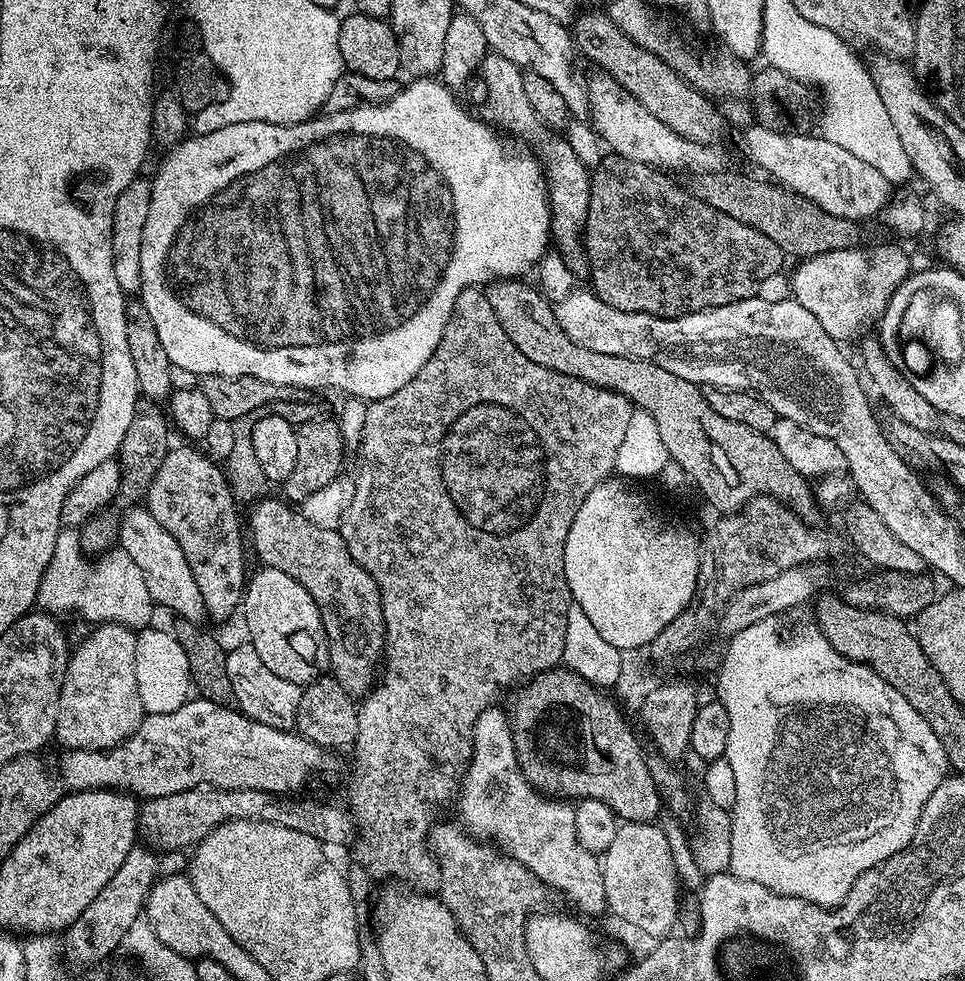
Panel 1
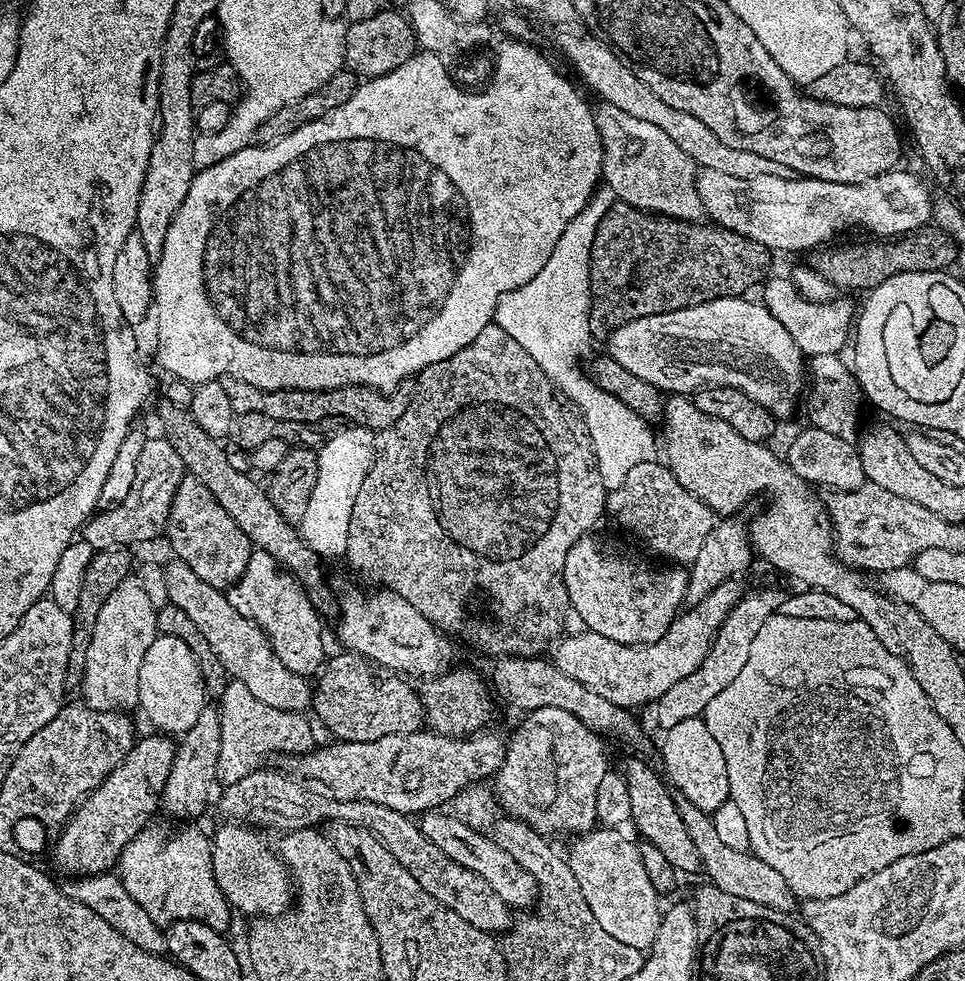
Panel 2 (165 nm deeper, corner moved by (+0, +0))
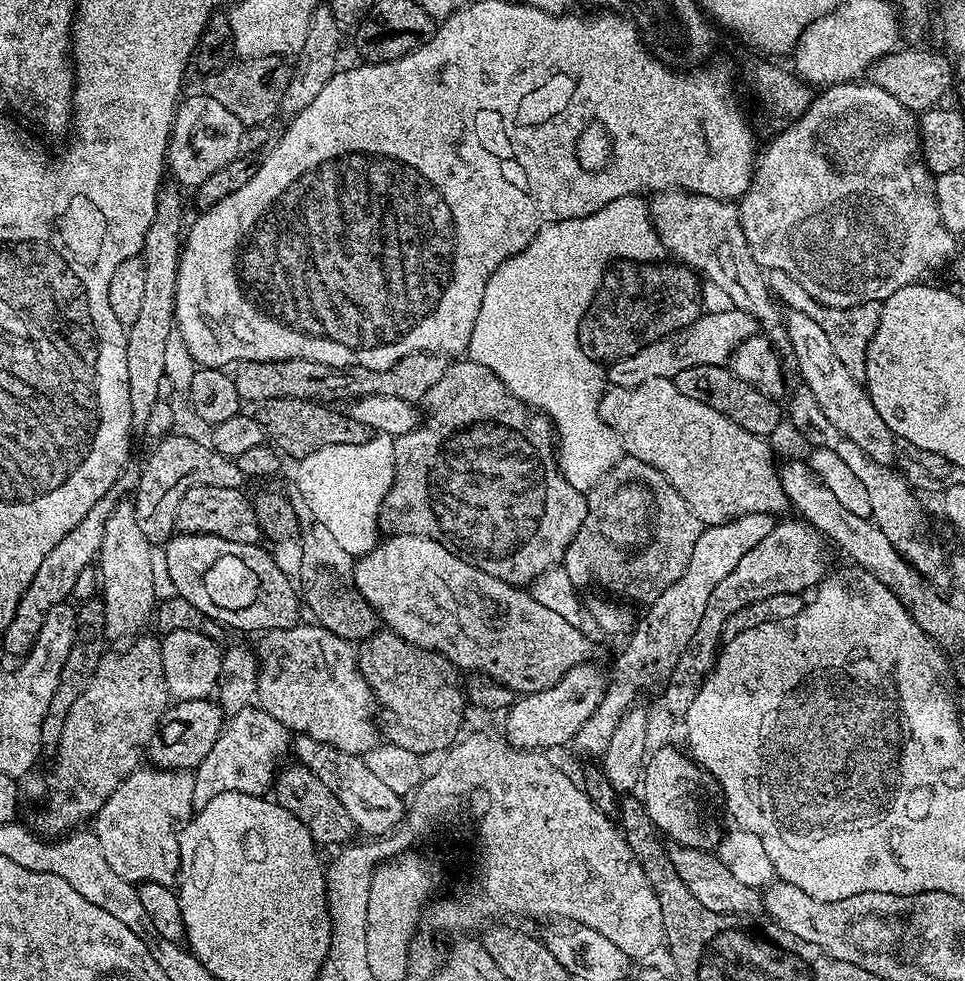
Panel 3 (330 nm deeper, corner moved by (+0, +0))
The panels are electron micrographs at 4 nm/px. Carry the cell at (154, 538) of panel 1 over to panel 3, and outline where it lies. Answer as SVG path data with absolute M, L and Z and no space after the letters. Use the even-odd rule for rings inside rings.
M315 622L273 628L259 637L256 700L259 707L286 725L289 733L309 736L355 756L378 744L374 697L356 661L353 641L338 638Z

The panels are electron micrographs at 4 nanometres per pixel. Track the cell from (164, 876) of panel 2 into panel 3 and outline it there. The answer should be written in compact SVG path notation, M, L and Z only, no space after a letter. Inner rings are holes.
M141 766L130 773L122 782L122 786L118 786L118 790L114 790L110 798L106 798L106 802L94 817L94 831L102 846L102 854L106 854L106 863L110 866L110 870L114 870L118 878L137 886L146 882L175 885L180 870L178 826L192 819L193 802L194 775L191 771L174 772L166 768Z

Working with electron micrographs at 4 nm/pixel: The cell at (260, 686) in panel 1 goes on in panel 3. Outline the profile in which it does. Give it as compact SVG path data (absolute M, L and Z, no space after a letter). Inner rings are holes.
M259 706L238 710L238 714L227 717L218 742L214 742L214 750L210 750L194 769L193 809L202 809L210 798L218 798L218 794L227 792L264 796L267 788L269 791L273 787L277 771L285 759L283 756L289 752L290 733L285 724Z

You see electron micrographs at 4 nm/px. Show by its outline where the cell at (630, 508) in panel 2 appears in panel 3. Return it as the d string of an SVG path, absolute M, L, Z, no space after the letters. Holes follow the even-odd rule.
M625 455L595 486L588 489L586 495L586 518L582 518L582 526L578 526L578 534L574 542L570 542L562 565L577 590L601 588L604 591L601 593L613 592L616 595L613 597L637 600L640 606L647 606L658 598L658 594L674 586L682 574L686 574L686 565L690 562L690 554L694 554L694 542L698 542L702 525L678 490L674 490L674 486L670 486L654 466Z

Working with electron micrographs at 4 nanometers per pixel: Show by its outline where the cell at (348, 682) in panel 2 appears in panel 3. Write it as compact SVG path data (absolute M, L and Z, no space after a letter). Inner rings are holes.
M377 630L374 635L359 641L356 661L362 678L366 678L378 705L378 728L387 743L413 751L424 758L427 757L427 752L440 754L457 742L461 735L460 727L464 724L466 692L462 687L462 680L460 684L461 673L441 652L430 652L417 644L411 644L397 632Z

